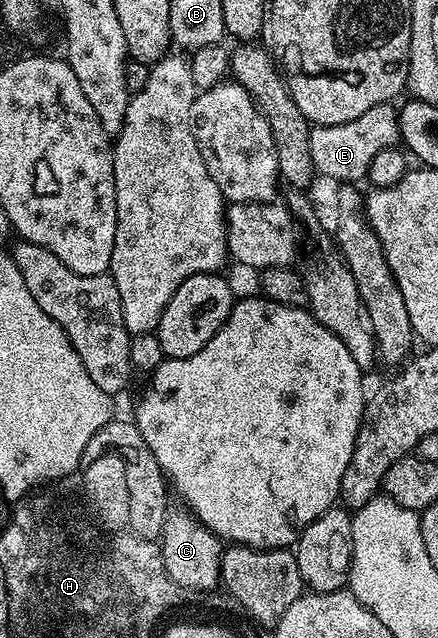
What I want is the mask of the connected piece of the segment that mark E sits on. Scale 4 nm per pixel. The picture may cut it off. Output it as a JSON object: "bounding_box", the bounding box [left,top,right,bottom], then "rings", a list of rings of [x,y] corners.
{"bounding_box":[308,103,399,182],"rings":[[[393,103],[372,106],[372,110],[364,110],[364,114],[360,114],[360,118],[352,118],[352,122],[311,127],[308,138],[315,173],[337,182],[365,181],[372,158],[376,158],[380,150],[395,147],[399,140],[398,108]]]}

